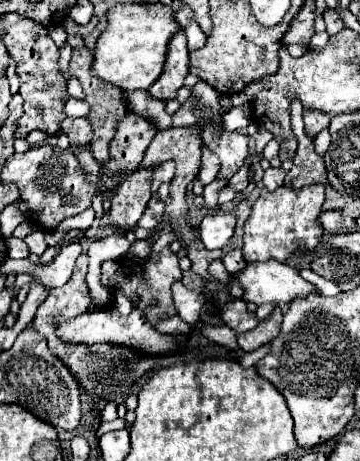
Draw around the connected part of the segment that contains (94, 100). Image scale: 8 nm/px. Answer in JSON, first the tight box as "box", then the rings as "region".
{"box":[69,49,127,163],"region":[[[87,49],[83,51],[73,51],[73,57],[71,57],[71,63],[69,63],[69,75],[71,77],[77,77],[81,87],[83,87],[83,93],[85,93],[85,103],[89,103],[89,113],[87,113],[87,119],[93,127],[93,141],[91,141],[91,153],[93,157],[99,161],[99,163],[107,163],[111,161],[111,155],[109,155],[109,143],[117,131],[117,123],[127,115],[127,103],[125,99],[121,97],[121,89],[117,89],[115,85],[109,85],[107,81],[101,81],[97,77],[93,77],[89,73],[89,61],[91,61],[91,53]]]}

